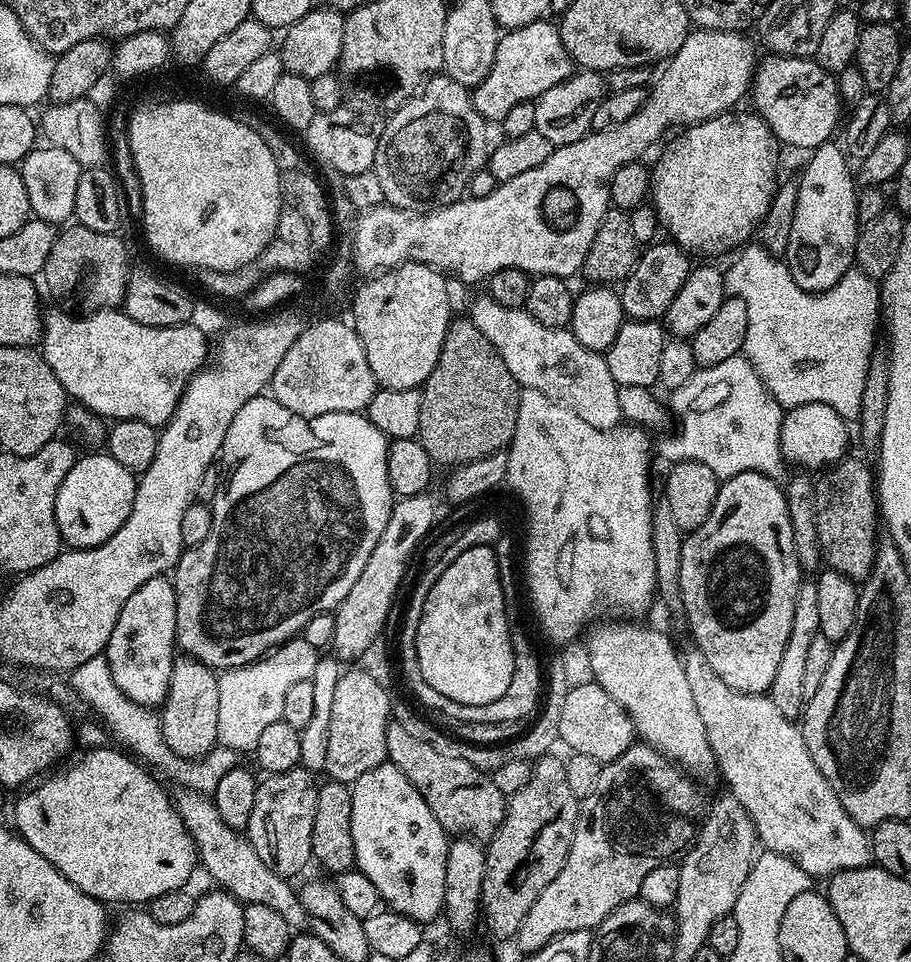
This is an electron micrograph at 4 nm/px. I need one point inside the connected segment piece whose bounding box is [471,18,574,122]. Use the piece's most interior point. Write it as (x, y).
(530, 60)

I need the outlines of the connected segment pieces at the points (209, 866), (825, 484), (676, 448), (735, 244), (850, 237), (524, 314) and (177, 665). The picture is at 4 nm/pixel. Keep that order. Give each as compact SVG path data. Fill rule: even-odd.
M180 788L177 793L174 803L196 847L199 867L205 868L220 883L217 885L235 896L241 904L262 903L276 910L292 930L305 929L307 912L300 902L297 889L284 888L285 877L274 874L274 870L270 870L270 866L258 858L258 850L254 850L247 835L222 822L222 814L218 814L215 799L209 793L195 792L189 788Z
M845 458L815 481L816 520L822 560L833 572L860 582L872 571L876 557L878 484L874 472L860 460Z
M743 355L726 358L726 362L718 362L718 366L700 368L685 385L672 390L670 398L670 412L671 415L673 412L674 415L680 416L680 429L661 442L660 452L658 448L659 459L661 456L662 459L668 460L669 465L681 464L683 460L702 462L702 466L714 470L716 479L721 482L734 478L734 474L747 472L757 472L777 482L783 481L789 475L789 465L780 449L780 431L785 409L768 393L762 378Z
M733 110L724 113L723 116L715 116L709 120L702 121L701 124L689 124L679 133L677 140L672 140L664 148L664 153L656 160L656 165L652 164L651 171L651 189L650 204L655 208L657 217L662 225L665 233L669 232L671 239L679 244L685 252L695 254L697 252L700 258L716 258L712 256L720 256L723 252L731 253L733 250L739 249L741 246L747 245L753 239L754 233L759 229L762 218L766 214L766 210L770 210L770 202L772 196L776 193L778 187L778 179L776 174L781 171L782 145L777 140L776 135L768 129L768 124L761 118L753 114L751 111L740 112L741 110Z
M829 142L821 148L812 149L812 157L799 173L798 206L794 206L794 227L790 229L786 263L794 282L804 292L830 290L845 274L853 271L856 258L856 235L860 233L861 225L856 218L858 184L854 179L853 169L851 172L848 164L850 165L850 160L845 149L839 143Z
M487 294L473 298L466 316L474 322L474 326L478 326L478 330L482 330L482 334L486 334L486 338L490 338L502 362L506 362L506 370L514 374L521 389L529 388L546 394L550 399L565 404L574 414L578 414L582 422L590 422L590 426L603 432L613 431L621 423L618 386L610 375L607 359L601 353L586 350L586 346L582 346L582 342L578 342L578 338L574 338L574 334L568 328L542 326L542 322L538 322L538 318L531 316L524 308L507 308L494 302L494 298Z
M180 654L172 661L170 682L168 683L168 696L164 699L158 715L162 738L166 742L166 746L170 750L174 750L174 754L178 754L187 760L199 761L200 757L207 756L213 748L217 747L219 681L219 675L213 669L208 668L202 662L198 662L193 656Z

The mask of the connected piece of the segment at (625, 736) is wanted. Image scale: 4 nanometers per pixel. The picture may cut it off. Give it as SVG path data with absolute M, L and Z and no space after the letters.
M595 682L587 683L573 683L569 687L558 722L559 743L565 744L572 752L587 754L603 766L626 754L628 747L637 739L636 727L630 722L626 710L622 710L622 706L618 706L602 686Z

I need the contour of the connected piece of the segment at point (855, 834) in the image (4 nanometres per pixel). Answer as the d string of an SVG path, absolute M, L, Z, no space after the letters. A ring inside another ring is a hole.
M695 646L689 648L689 652L685 651L682 656L686 678L688 679L698 714L702 717L702 726L706 726L706 738L710 738L710 750L716 759L718 776L721 776L728 783L727 791L734 798L738 798L738 802L742 802L746 814L750 814L750 818L754 822L757 841L767 851L789 856L791 860L798 866L802 866L802 870L806 870L808 875L813 878L819 878L819 876L831 878L835 872L869 867L873 863L872 842L869 833L861 828L859 824L856 824L854 818L850 818L850 814L846 814L846 810L842 810L842 802L838 802L838 794L834 794L834 790L830 790L830 782L826 782L822 770L818 770L818 766L814 766L814 758L810 758L810 750L806 750L803 731L793 721L788 720L783 714L779 713L778 706L774 706L774 702L770 702L767 694L755 696L754 694L746 694L738 690L730 690L730 686L726 686L726 682L722 682L722 678L718 678L718 674L714 674L714 669L710 667L710 662L706 662L706 654L702 654L699 648Z

